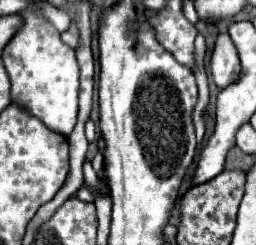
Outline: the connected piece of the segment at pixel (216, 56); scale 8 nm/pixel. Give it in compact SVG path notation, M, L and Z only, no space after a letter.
M220 31L210 57L210 77L218 89L224 89L228 87L228 83L232 83L232 79L236 79L238 73L240 73L240 59L236 55L236 49L232 47L228 33Z

